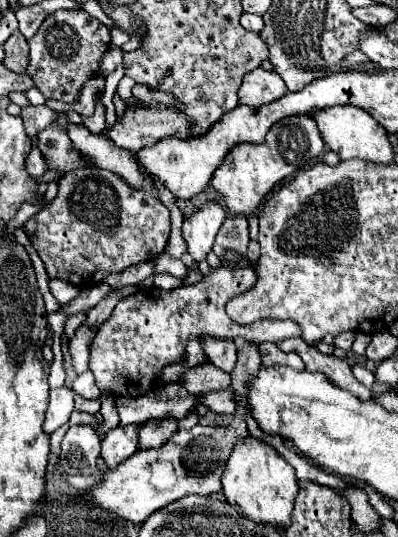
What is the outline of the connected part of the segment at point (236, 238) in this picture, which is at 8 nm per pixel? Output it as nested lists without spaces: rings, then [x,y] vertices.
[[[229,216],[229,218],[225,218],[225,222],[221,224],[221,228],[215,236],[213,252],[219,256],[223,266],[243,268],[243,266],[249,266],[247,244],[249,244],[247,218],[245,216]]]

